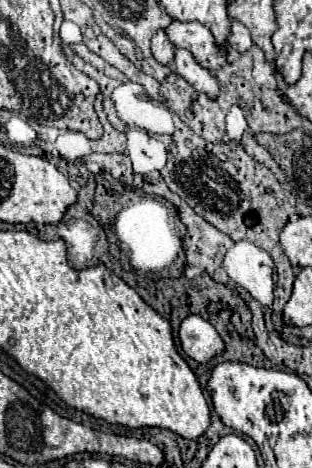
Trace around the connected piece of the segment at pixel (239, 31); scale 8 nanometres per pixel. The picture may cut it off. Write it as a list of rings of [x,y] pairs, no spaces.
[[[232,20],[232,28],[228,34],[228,46],[238,52],[246,52],[252,46],[252,38],[250,38],[248,28],[244,24],[240,24],[238,20]]]

